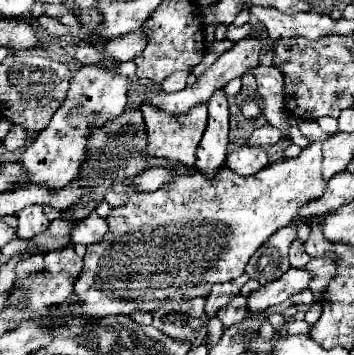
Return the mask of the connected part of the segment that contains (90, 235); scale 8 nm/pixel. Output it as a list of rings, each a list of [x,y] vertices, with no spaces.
[[[90,213],[88,217],[84,217],[76,229],[72,231],[72,243],[100,243],[104,239],[104,235],[108,233],[108,223],[106,219],[102,219],[96,213]]]

